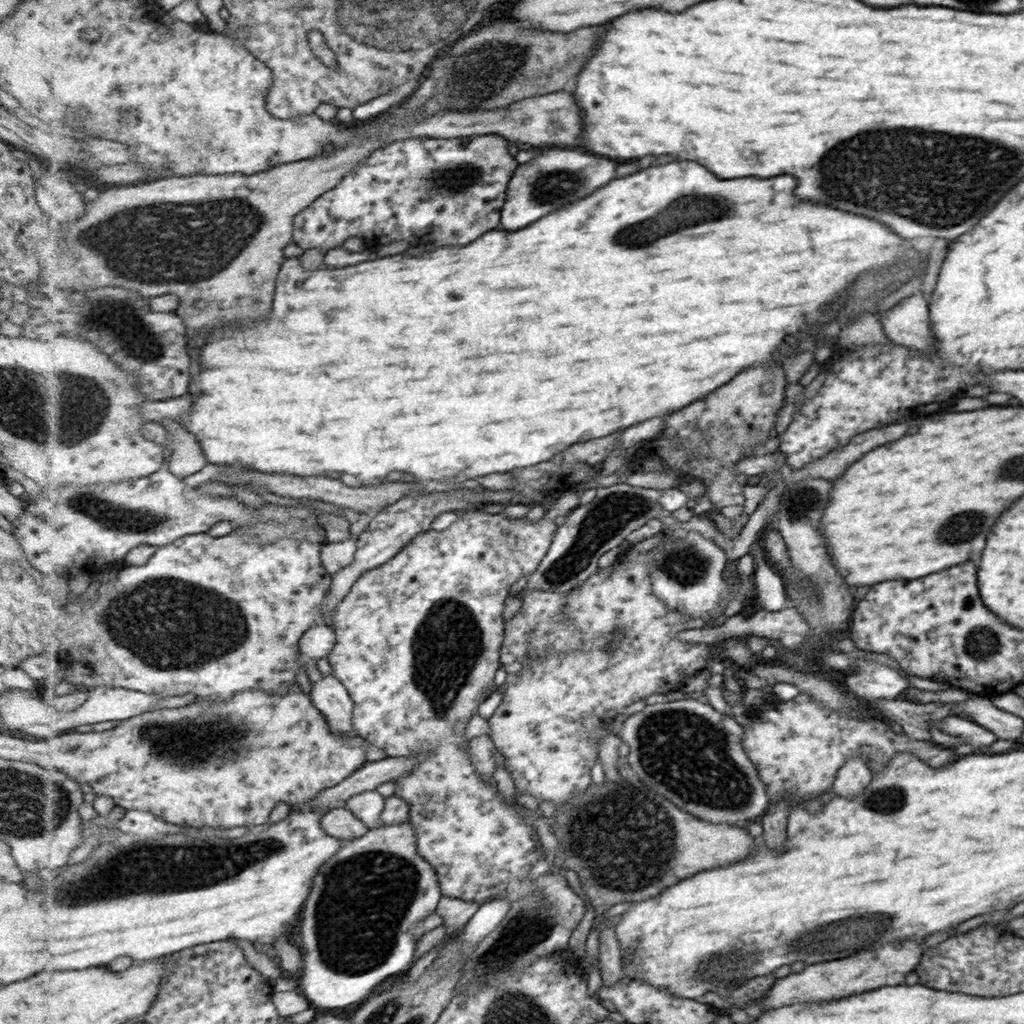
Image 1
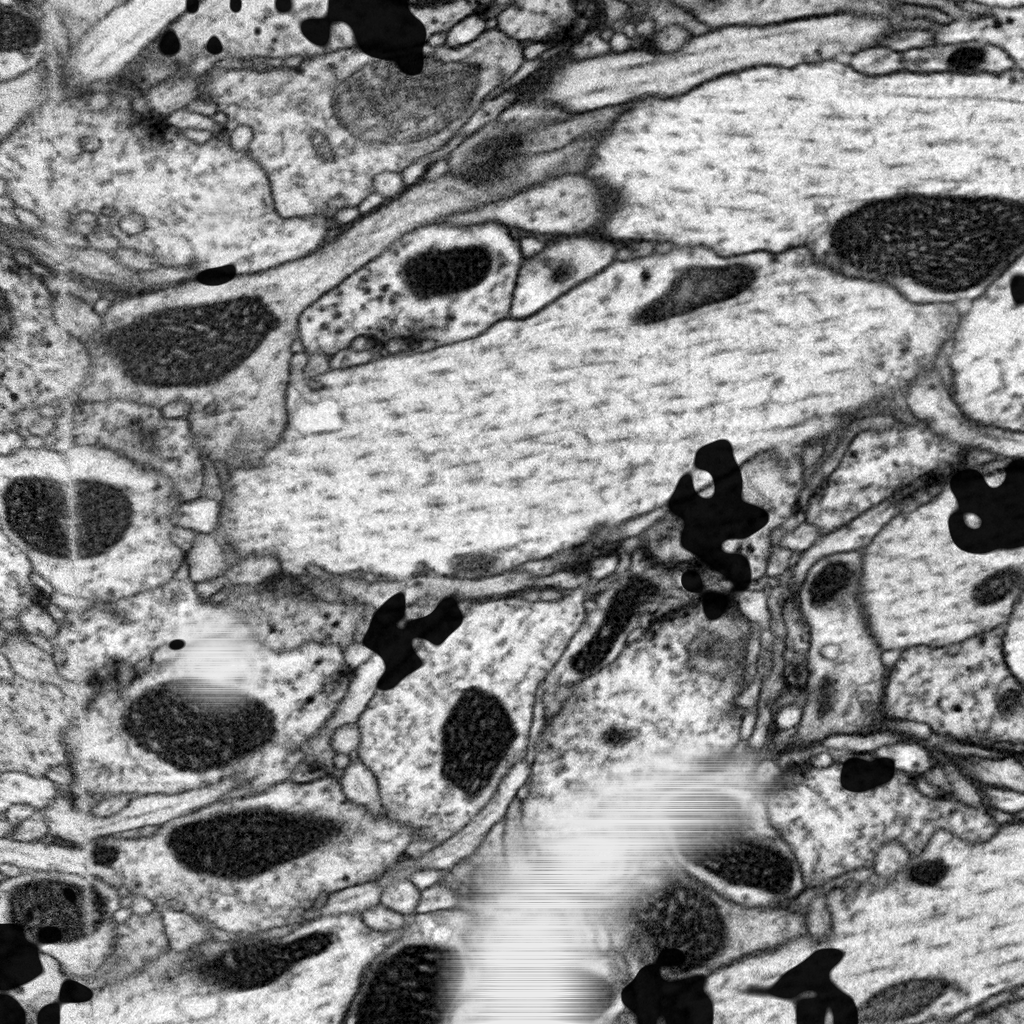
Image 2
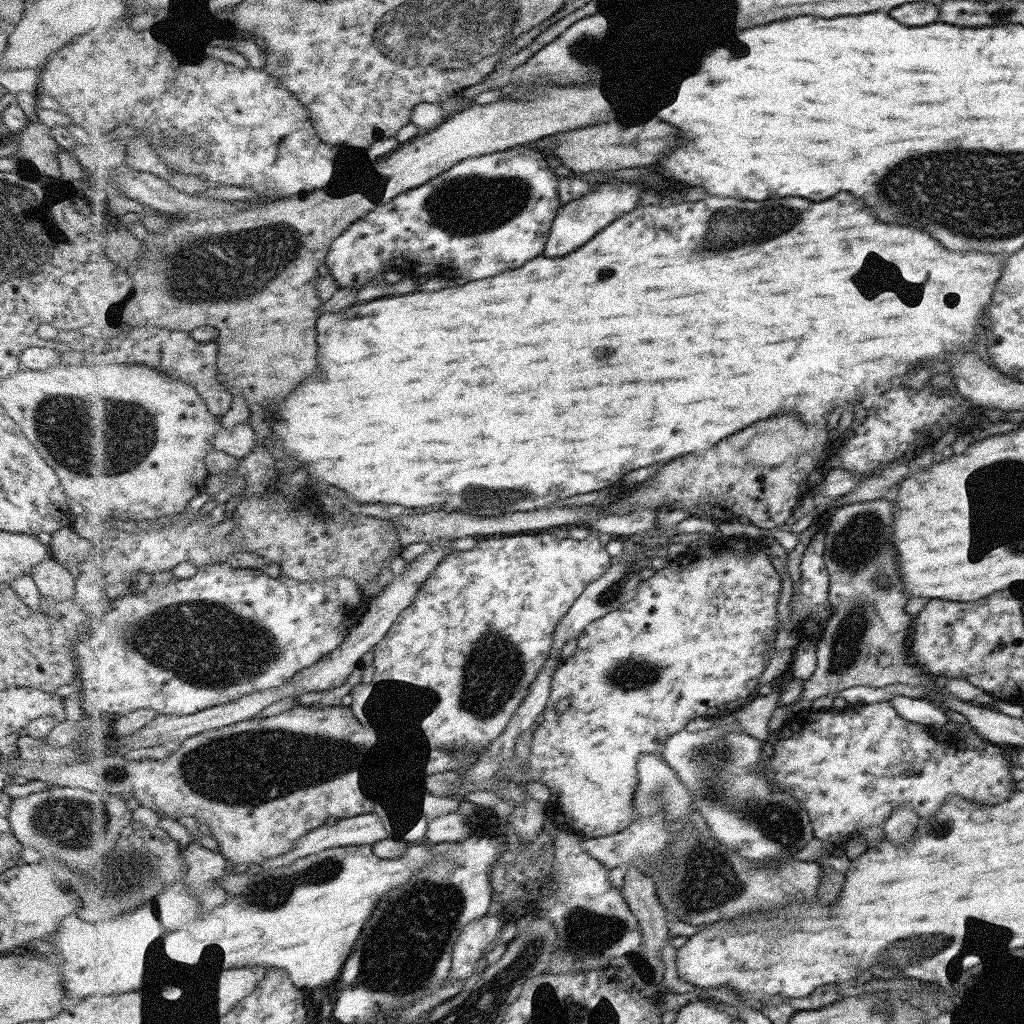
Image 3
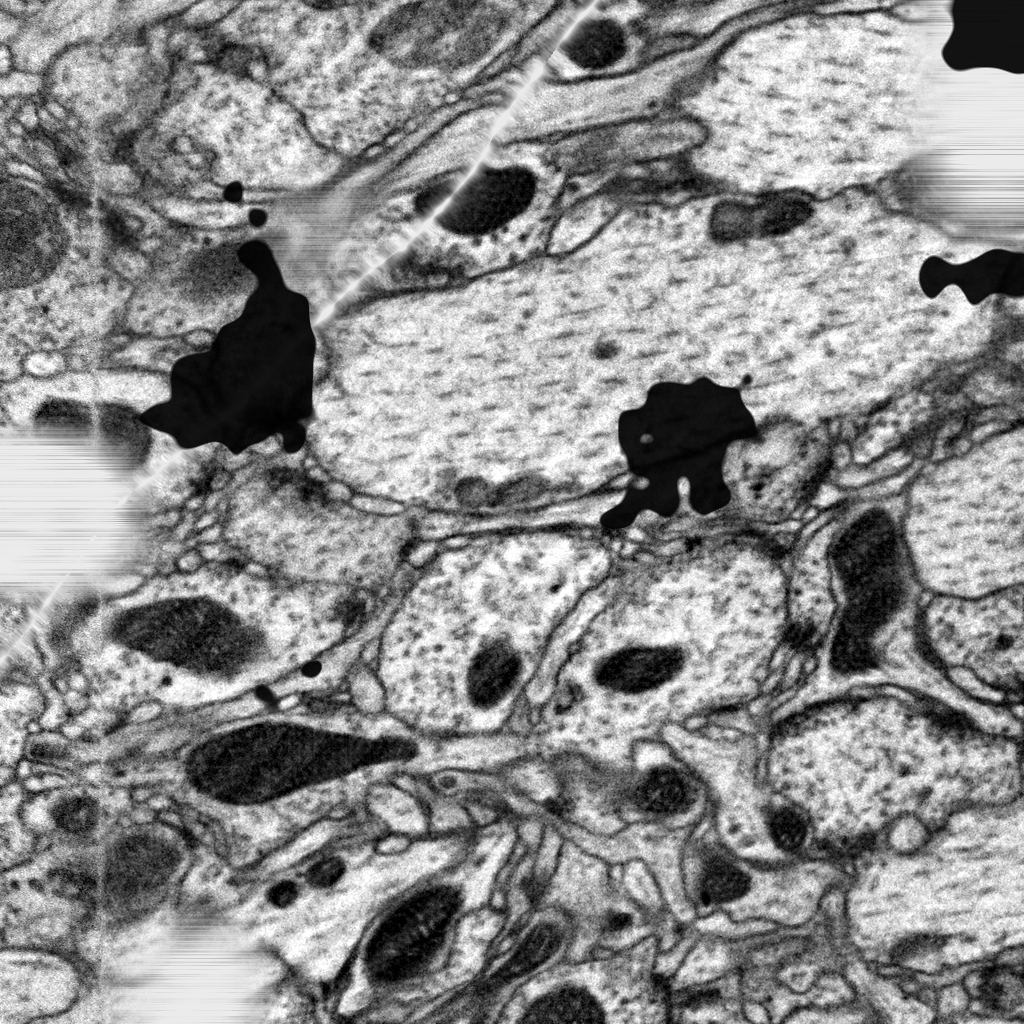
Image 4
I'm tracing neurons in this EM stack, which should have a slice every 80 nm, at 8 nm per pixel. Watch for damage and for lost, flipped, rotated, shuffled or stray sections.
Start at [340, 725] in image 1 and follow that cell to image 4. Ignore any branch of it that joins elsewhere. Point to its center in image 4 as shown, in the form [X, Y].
[369, 694]

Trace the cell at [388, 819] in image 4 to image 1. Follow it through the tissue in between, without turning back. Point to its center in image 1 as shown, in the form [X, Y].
[369, 807]

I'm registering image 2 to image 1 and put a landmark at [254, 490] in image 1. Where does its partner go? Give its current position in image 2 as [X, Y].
[277, 589]

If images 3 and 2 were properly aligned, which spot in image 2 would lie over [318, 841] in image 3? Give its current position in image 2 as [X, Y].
[309, 914]

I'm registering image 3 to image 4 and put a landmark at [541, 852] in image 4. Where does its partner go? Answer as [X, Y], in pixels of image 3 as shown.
[538, 856]

